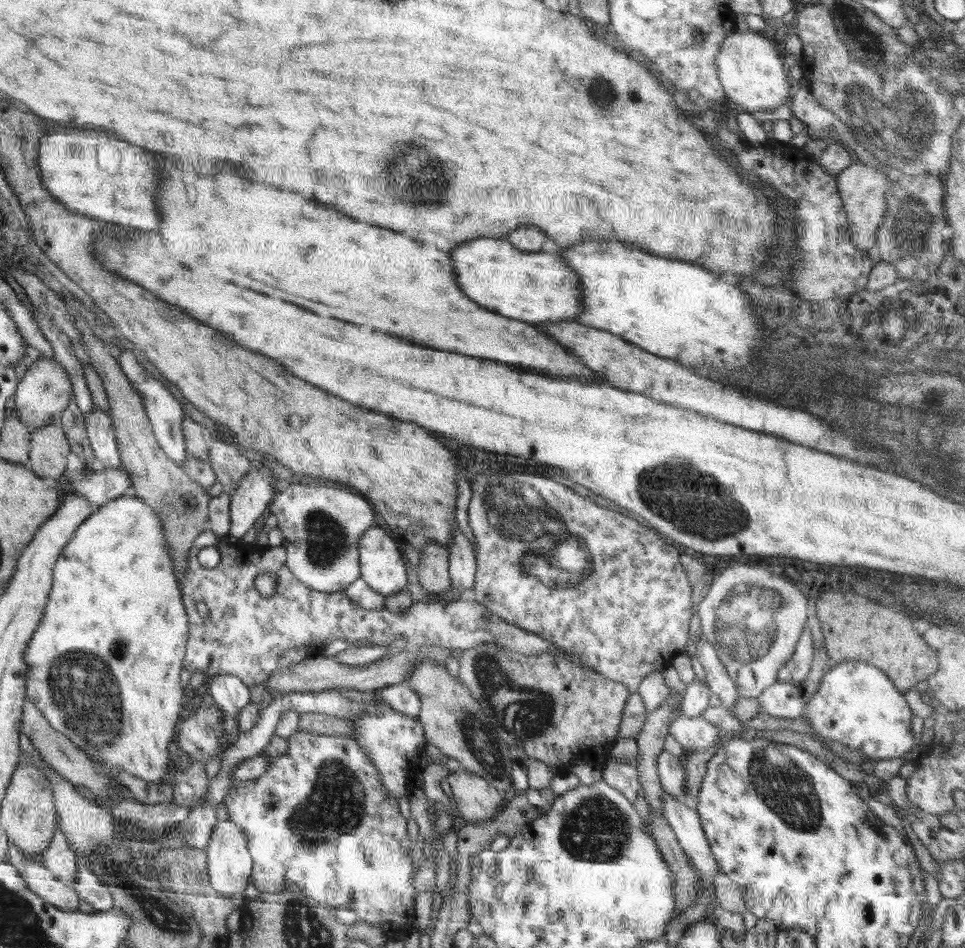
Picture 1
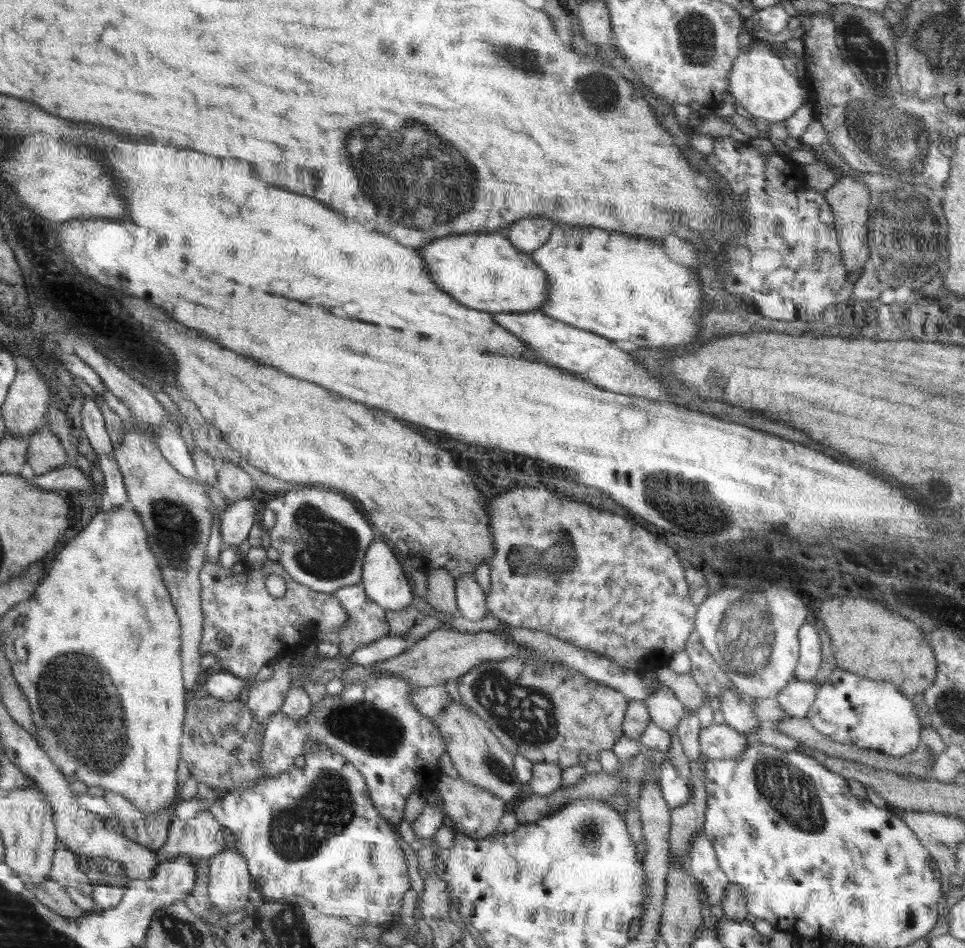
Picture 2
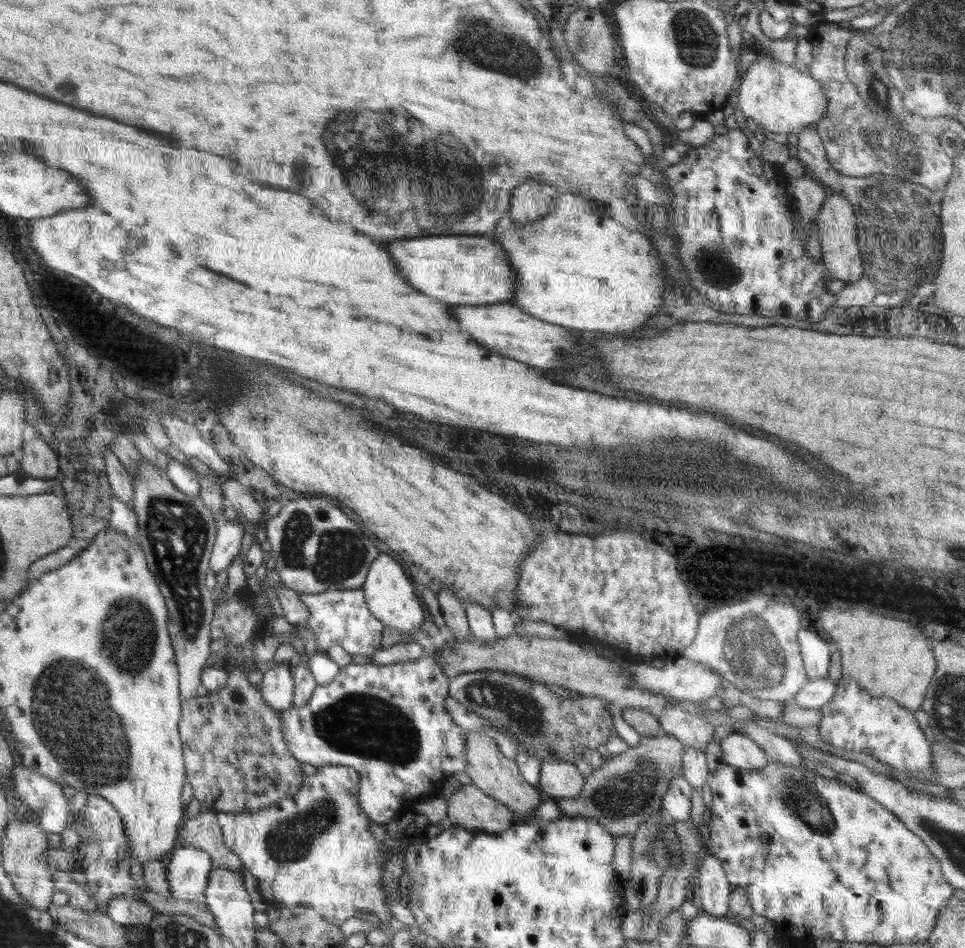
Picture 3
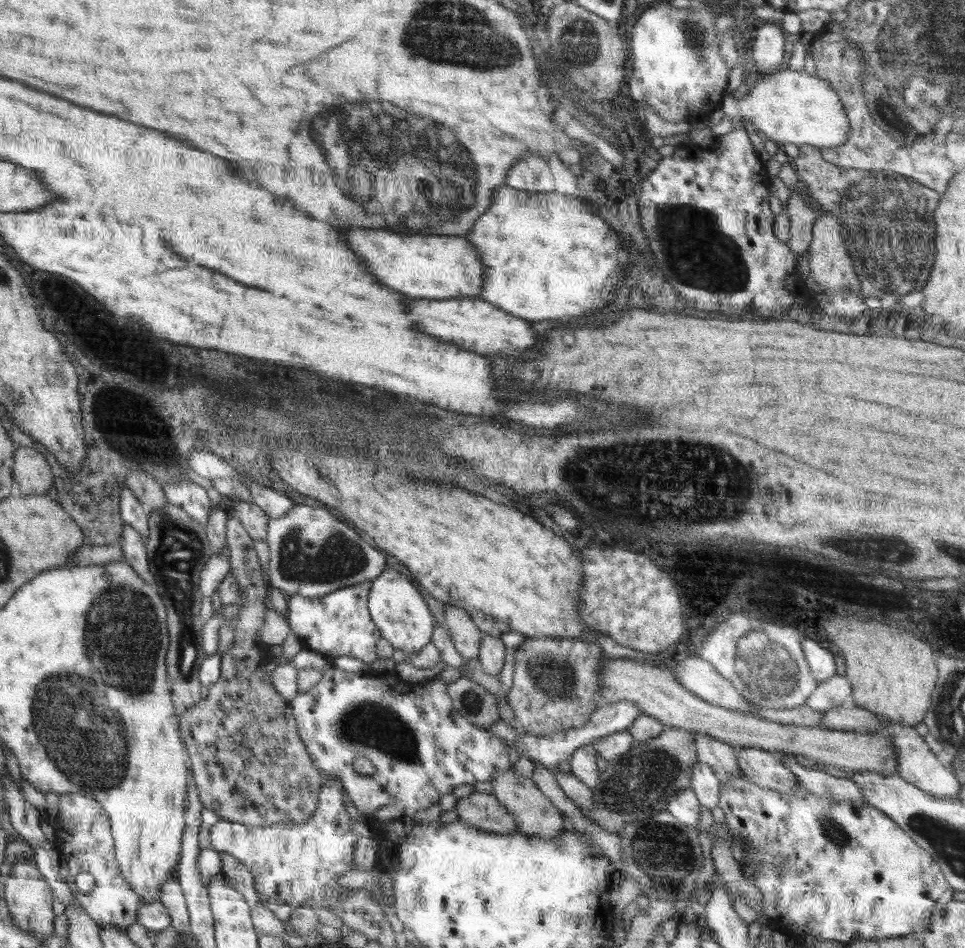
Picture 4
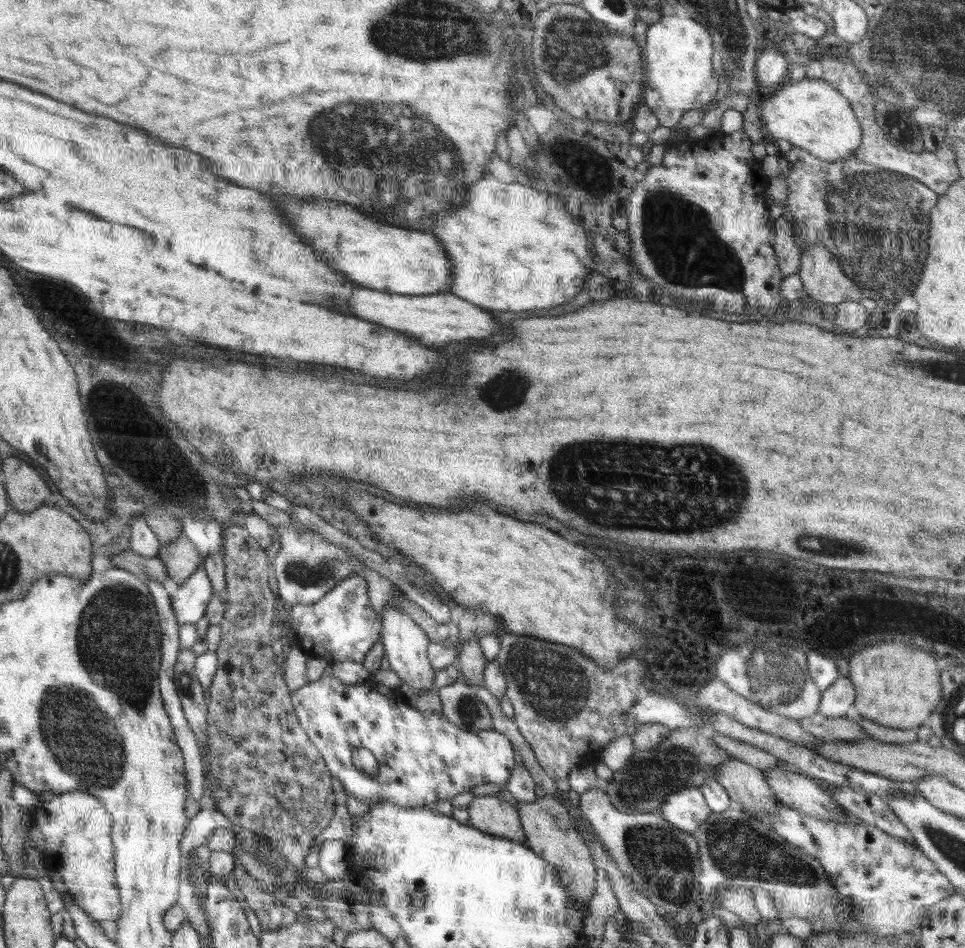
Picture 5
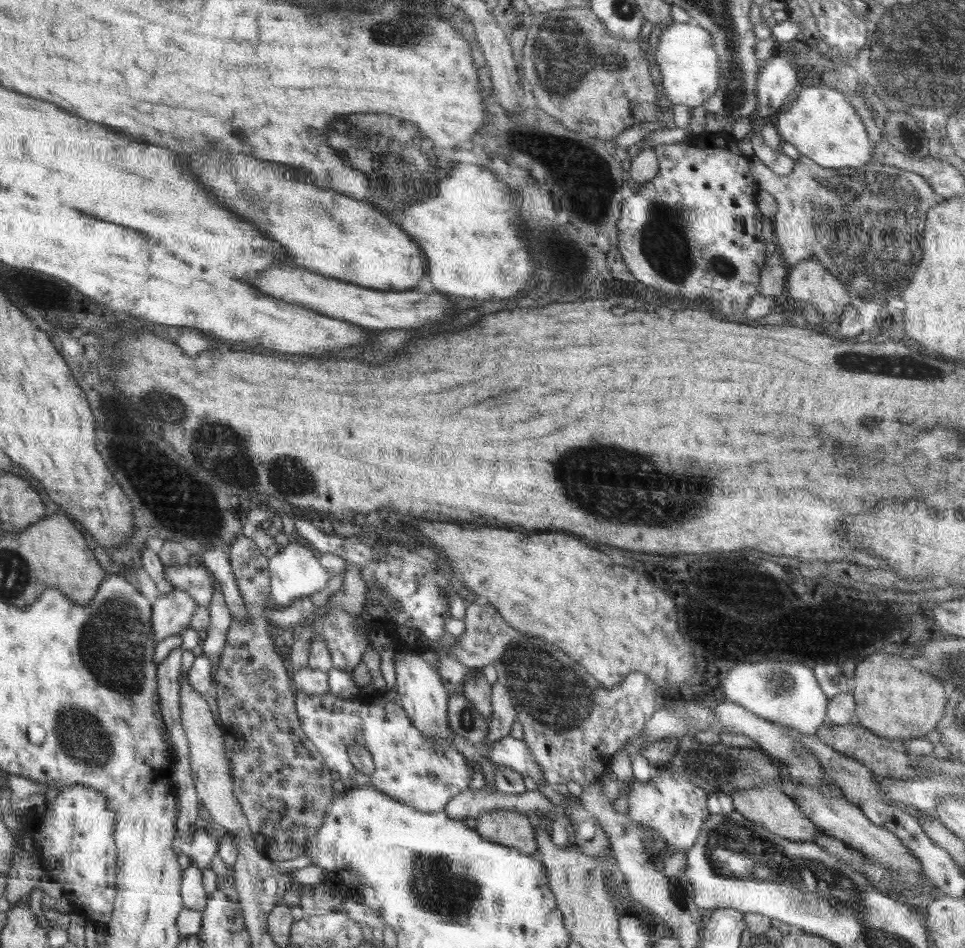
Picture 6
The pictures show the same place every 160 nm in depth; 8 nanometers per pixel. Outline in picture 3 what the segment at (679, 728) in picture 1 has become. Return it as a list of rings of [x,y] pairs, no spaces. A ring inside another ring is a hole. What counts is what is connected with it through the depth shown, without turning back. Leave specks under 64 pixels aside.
[[[730,733],[720,741],[720,762],[744,770],[764,768],[768,763],[766,753],[746,734]]]

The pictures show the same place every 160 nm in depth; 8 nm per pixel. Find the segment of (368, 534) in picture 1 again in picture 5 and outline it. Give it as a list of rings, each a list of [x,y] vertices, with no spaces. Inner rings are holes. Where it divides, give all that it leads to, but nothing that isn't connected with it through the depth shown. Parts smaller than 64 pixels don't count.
[[[394,603],[384,605],[381,610],[381,641],[390,668],[403,680],[402,684],[409,685],[415,693],[420,690],[430,692],[436,687],[434,673],[437,671],[430,666],[427,657],[427,646],[431,642],[422,627]]]

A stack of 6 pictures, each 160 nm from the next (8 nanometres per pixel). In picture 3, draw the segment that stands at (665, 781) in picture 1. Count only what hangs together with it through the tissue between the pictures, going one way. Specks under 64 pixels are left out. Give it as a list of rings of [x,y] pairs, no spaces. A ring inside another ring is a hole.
[[[683,776],[674,777],[661,800],[664,814],[670,815],[675,821],[685,821],[690,817],[691,796],[692,787],[688,781]]]

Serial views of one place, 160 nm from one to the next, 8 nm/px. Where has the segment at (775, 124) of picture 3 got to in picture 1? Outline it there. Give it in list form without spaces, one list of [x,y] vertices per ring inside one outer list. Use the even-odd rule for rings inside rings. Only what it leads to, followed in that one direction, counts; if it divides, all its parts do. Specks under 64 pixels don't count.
[[[734,30],[721,43],[716,68],[725,96],[733,103],[740,104],[746,111],[773,110],[790,105],[794,87],[788,83],[788,71],[783,67],[776,46],[770,34],[756,34]]]

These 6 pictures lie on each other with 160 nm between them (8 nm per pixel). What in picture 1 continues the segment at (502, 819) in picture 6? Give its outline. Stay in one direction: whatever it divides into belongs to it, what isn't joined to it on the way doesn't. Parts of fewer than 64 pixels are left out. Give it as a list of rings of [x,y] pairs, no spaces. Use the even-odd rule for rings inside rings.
[[[460,768],[448,773],[447,779],[465,824],[490,822],[505,807],[504,792],[473,772]]]

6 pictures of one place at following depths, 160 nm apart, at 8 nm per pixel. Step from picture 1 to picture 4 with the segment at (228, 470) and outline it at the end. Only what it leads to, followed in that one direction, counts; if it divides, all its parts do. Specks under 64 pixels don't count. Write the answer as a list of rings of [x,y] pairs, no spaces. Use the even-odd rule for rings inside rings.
[[[238,498],[229,503],[229,511],[240,519],[250,538],[265,541],[270,518],[259,506]]]

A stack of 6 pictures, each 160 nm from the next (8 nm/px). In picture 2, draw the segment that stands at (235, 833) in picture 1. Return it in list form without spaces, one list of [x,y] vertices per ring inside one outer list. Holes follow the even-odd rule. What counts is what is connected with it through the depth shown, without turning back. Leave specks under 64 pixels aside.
[[[225,846],[220,852],[211,856],[204,865],[209,867],[208,894],[216,910],[226,916],[234,910],[244,910],[248,904],[251,874],[248,874],[249,862],[238,850]]]

